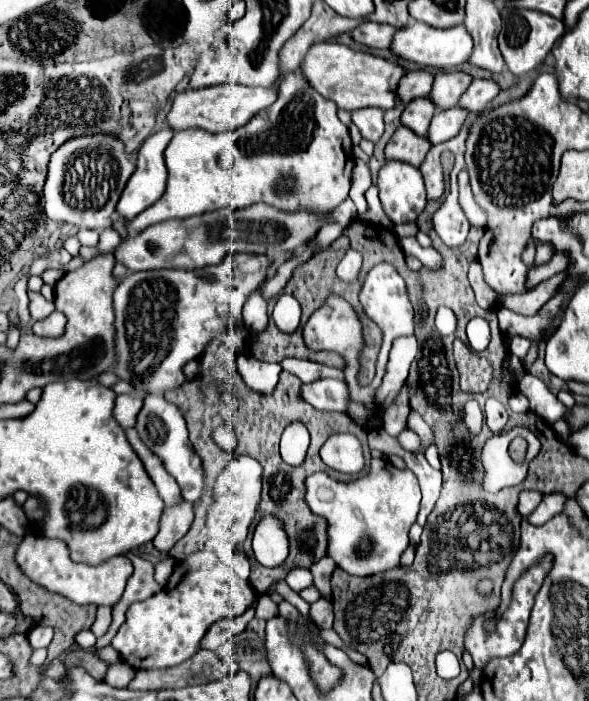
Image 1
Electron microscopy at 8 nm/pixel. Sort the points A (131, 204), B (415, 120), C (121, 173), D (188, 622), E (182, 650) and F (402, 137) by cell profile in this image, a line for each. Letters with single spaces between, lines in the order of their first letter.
A
B
C
D E
F

